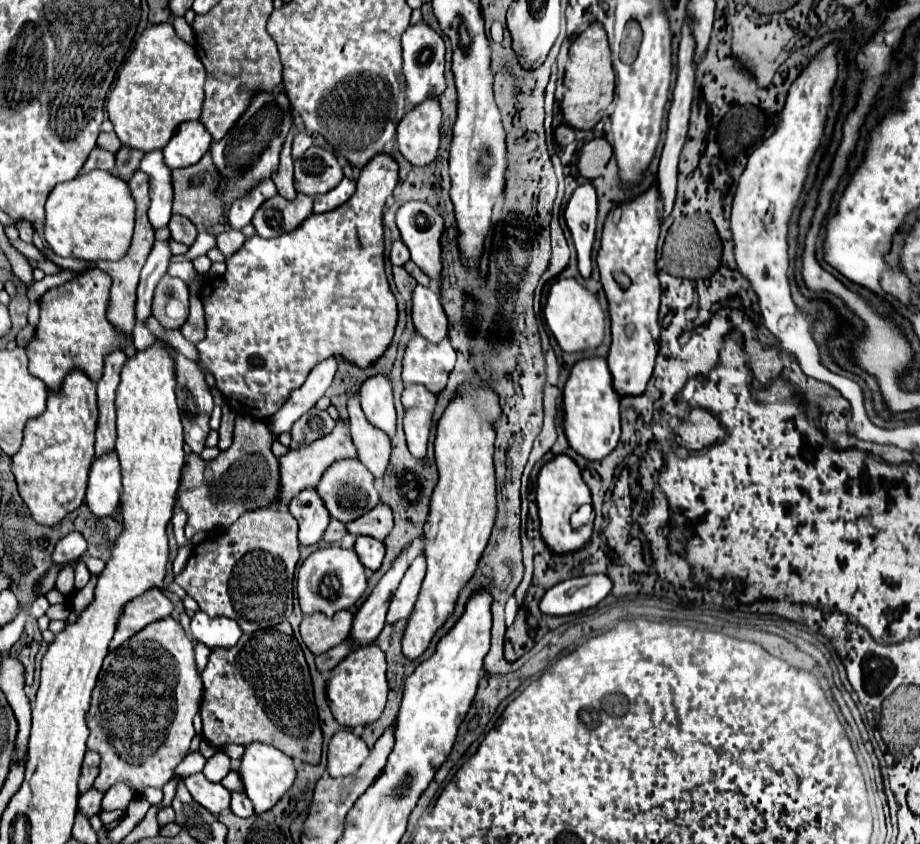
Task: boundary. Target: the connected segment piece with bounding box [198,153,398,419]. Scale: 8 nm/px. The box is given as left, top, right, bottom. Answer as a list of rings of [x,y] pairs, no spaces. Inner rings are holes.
[[[376,155],[374,159],[370,159],[358,177],[358,187],[352,195],[352,199],[348,199],[348,203],[342,203],[340,207],[336,207],[336,211],[324,213],[324,215],[316,215],[312,213],[308,219],[304,219],[304,223],[290,233],[284,233],[276,239],[264,239],[260,235],[248,237],[244,241],[244,245],[226,259],[226,273],[214,279],[206,279],[202,289],[200,289],[200,299],[204,303],[204,311],[206,311],[206,339],[198,343],[198,351],[200,351],[200,363],[206,365],[214,377],[216,377],[216,387],[218,391],[224,395],[226,403],[236,411],[236,413],[244,413],[244,415],[254,415],[256,419],[268,419],[270,415],[274,415],[288,399],[288,395],[298,389],[308,373],[312,371],[312,367],[328,357],[348,357],[348,363],[356,365],[358,369],[368,369],[370,365],[374,365],[390,347],[392,337],[394,337],[394,329],[398,323],[398,309],[396,309],[396,299],[394,293],[390,291],[388,279],[386,279],[386,271],[384,271],[384,225],[382,225],[382,207],[386,203],[386,199],[392,195],[394,187],[398,183],[398,163],[390,157],[390,155]],[[302,289],[308,289],[306,295],[302,295]]]

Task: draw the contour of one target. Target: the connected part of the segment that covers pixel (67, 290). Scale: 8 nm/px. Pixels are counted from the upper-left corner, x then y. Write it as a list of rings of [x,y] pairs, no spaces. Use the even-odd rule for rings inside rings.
[[[92,269],[60,287],[46,291],[40,299],[40,321],[34,337],[26,345],[26,355],[30,361],[28,371],[42,379],[48,391],[60,391],[64,377],[72,369],[84,371],[94,383],[98,383],[104,371],[104,355],[110,355],[116,349],[124,351],[126,357],[136,355],[134,345],[106,319],[110,285],[112,279],[104,271]]]

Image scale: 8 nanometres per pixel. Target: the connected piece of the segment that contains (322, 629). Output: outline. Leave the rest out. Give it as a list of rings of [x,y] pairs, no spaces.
[[[338,611],[334,617],[314,613],[310,617],[304,617],[300,623],[302,641],[314,655],[320,655],[348,639],[350,629],[352,629],[350,611]]]

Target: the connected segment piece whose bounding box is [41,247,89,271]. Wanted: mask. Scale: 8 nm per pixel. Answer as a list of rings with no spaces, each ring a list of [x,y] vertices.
[[[46,247],[44,250],[41,251],[51,262],[55,263],[56,265],[64,268],[70,269],[73,271],[80,271],[84,270],[89,262],[82,261],[79,259],[74,258],[63,258],[56,255],[50,248]]]

